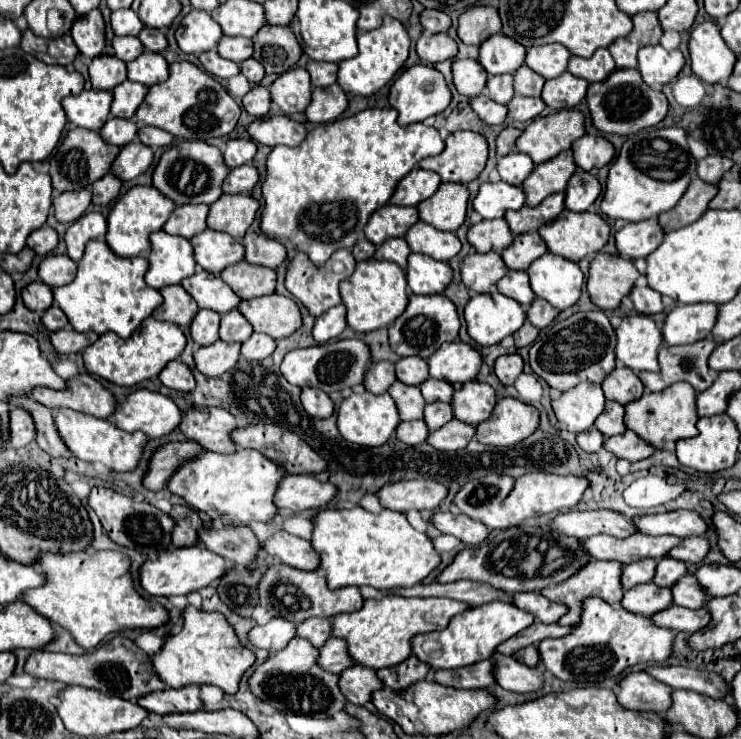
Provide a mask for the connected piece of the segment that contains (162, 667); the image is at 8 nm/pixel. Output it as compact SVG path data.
M187 605L183 609L183 627L179 633L171 633L165 637L159 653L151 655L155 673L167 687L183 687L183 685L203 685L213 683L221 687L225 693L235 693L239 687L239 679L255 661L255 655L239 643L233 627L221 613L209 613Z

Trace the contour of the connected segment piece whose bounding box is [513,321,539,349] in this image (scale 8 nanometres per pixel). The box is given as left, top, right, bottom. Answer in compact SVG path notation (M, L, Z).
M525 321L523 327L521 327L519 331L515 331L515 335L513 335L513 337L515 337L515 347L521 349L521 347L531 345L537 335L539 335L539 329L537 329L537 327L531 327L531 323Z

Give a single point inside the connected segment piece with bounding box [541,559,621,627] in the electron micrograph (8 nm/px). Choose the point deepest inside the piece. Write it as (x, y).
(599, 578)

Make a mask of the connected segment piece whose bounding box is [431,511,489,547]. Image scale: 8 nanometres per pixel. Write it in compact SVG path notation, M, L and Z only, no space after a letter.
M435 511L433 513L433 519L431 523L441 531L441 533L449 533L449 535L455 535L457 539L461 539L463 543L467 545L479 545L487 535L489 535L489 529L479 523L479 521L473 521L469 519L467 515L453 515L453 513L443 513L443 511Z

